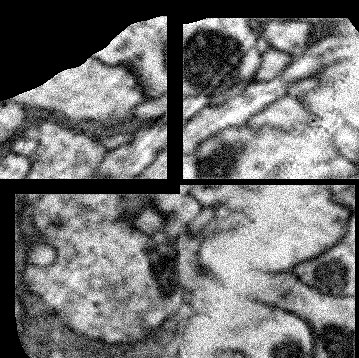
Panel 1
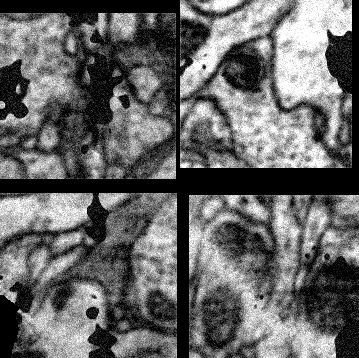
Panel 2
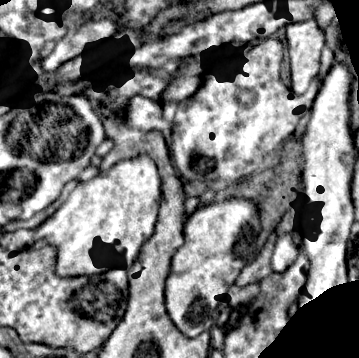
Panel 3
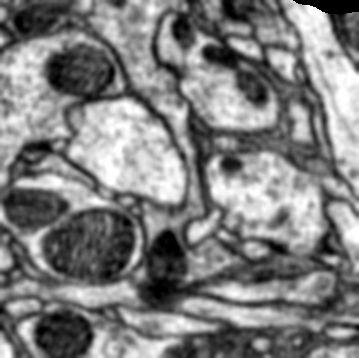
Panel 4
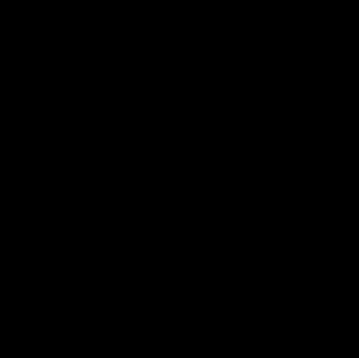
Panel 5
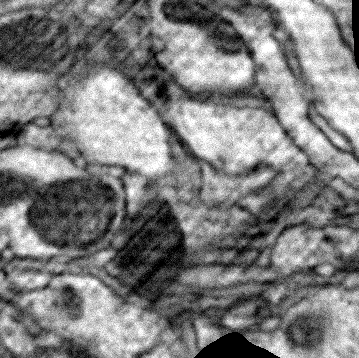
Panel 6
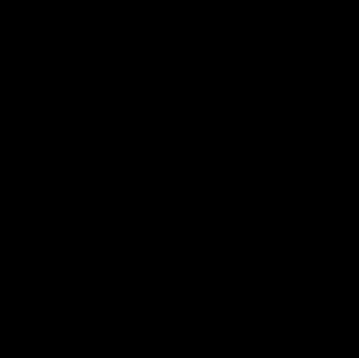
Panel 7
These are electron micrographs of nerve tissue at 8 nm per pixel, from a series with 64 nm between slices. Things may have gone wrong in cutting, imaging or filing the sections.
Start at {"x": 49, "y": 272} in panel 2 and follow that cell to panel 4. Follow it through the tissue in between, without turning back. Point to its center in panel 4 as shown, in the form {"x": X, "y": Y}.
{"x": 252, "y": 49}

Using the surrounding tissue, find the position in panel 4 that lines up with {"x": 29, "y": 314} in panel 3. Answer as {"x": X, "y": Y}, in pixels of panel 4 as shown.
{"x": 20, "y": 80}

